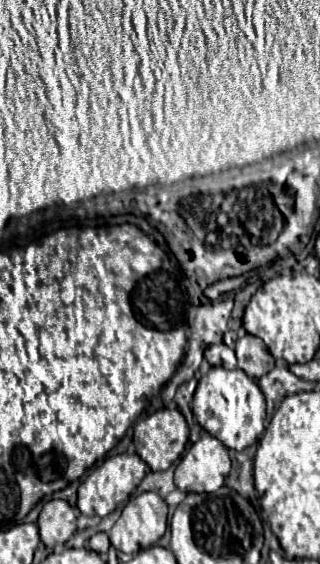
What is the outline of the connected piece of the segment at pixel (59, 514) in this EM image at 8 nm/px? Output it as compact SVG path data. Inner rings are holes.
M53 499L49 501L41 513L39 513L39 535L41 541L47 547L55 547L55 545L63 545L69 541L69 537L75 533L77 529L77 517L73 513L73 507L63 501L63 499Z

